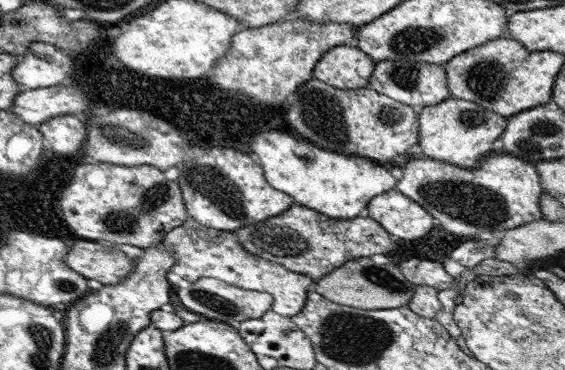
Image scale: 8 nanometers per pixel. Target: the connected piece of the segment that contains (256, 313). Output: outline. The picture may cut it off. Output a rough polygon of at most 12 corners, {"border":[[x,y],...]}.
{"border":[[216,279],[176,288],[180,305],[236,329],[271,309],[271,295]]}

